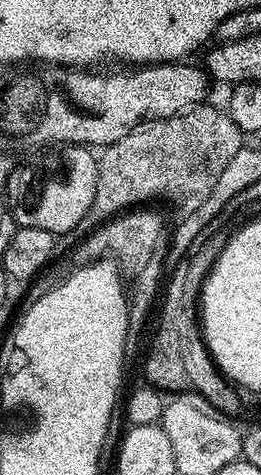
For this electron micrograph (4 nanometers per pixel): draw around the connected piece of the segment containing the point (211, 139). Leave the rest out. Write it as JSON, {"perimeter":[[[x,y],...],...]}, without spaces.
{"perimeter":[[[209,104],[194,105],[171,118],[142,121],[140,125],[133,127],[133,131],[129,131],[129,135],[117,139],[117,143],[106,146],[97,157],[97,195],[93,195],[93,207],[89,207],[89,215],[85,215],[85,219],[81,219],[81,223],[73,227],[73,231],[56,236],[56,254],[70,254],[98,225],[105,224],[126,210],[143,207],[148,203],[164,201],[165,204],[172,205],[179,215],[203,208],[205,199],[209,199],[217,179],[221,179],[221,171],[229,167],[229,159],[233,159],[233,155],[237,155],[237,151],[245,145],[245,135],[239,130],[237,123],[233,123],[231,116],[220,106],[218,109],[217,106]]]}

